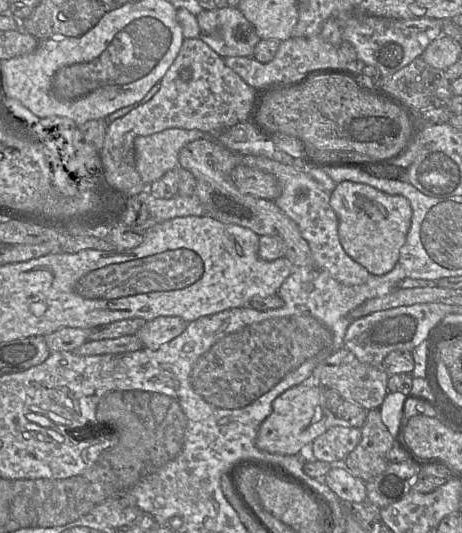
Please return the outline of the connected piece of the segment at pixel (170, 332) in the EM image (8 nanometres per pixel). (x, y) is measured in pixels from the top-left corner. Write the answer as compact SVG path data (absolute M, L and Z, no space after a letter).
M159 316L146 322L135 335L141 340L143 348L156 350L180 335L187 325L188 323L178 316Z

